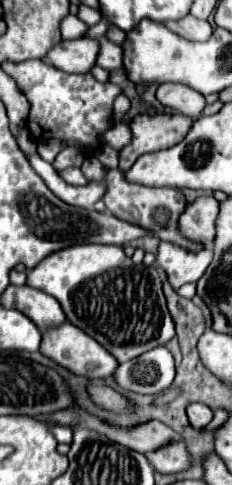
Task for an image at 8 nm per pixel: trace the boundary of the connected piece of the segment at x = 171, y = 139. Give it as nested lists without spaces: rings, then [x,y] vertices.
[[[178,113],[136,115],[130,123],[132,143],[120,151],[120,171],[128,171],[144,153],[154,153],[178,145],[192,127],[192,119]]]

